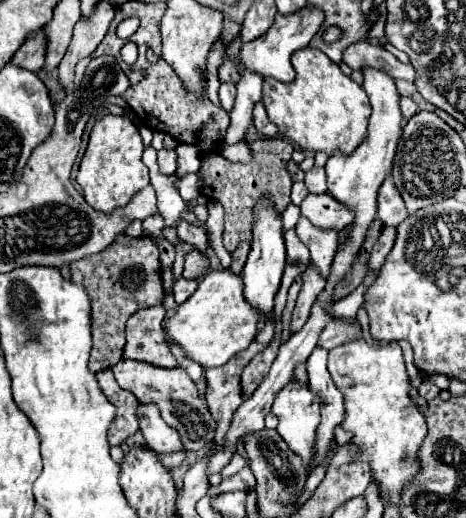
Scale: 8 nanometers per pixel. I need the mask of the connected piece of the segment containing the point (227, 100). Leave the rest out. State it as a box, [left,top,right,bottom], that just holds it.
[218,82,236,112]

